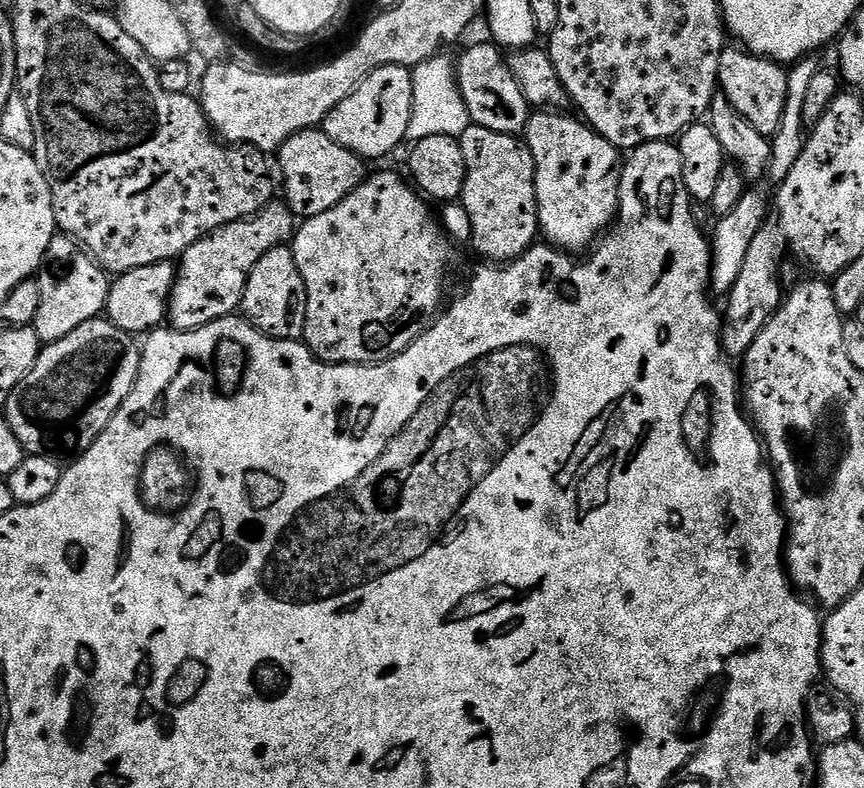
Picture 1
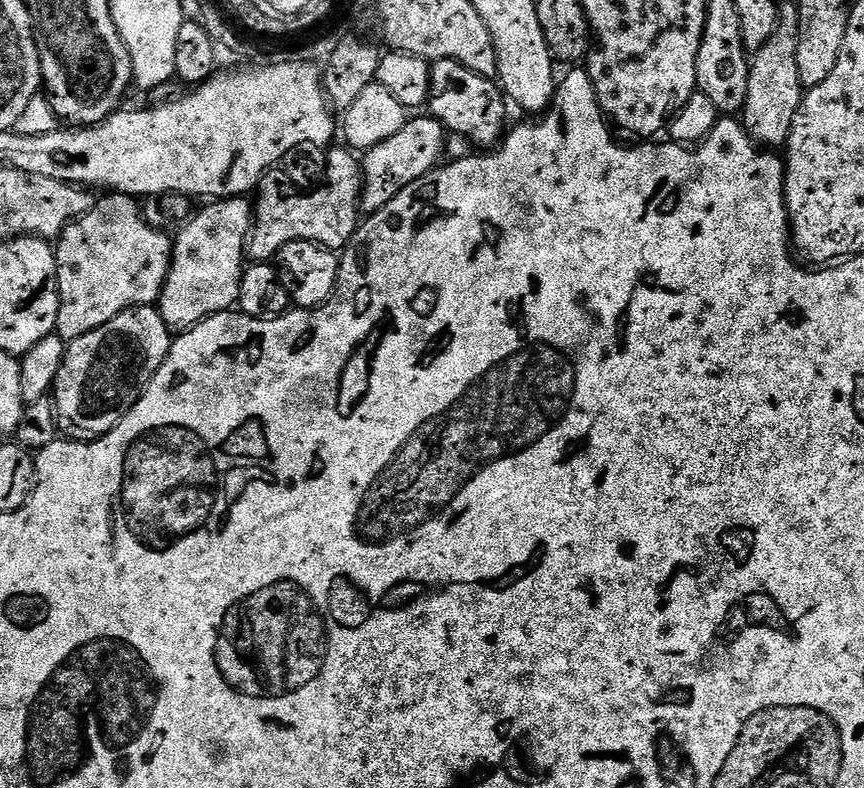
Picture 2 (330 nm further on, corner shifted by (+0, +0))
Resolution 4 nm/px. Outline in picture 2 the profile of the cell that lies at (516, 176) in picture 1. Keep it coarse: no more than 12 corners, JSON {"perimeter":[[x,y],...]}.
{"perimeter":[[437,60],[426,108],[449,133],[495,149],[509,108],[499,83]]}

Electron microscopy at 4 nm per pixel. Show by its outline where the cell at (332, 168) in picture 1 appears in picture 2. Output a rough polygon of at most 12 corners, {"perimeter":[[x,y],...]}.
{"perimeter":[[431,115],[363,153],[361,213],[382,210],[441,163]]}

